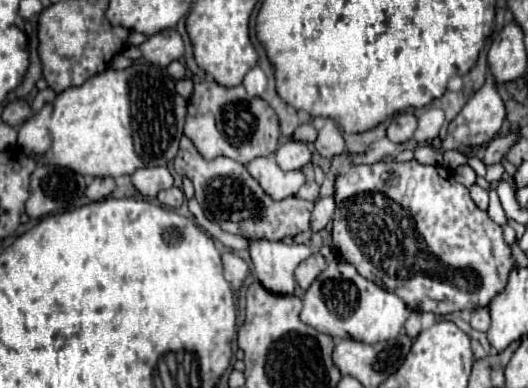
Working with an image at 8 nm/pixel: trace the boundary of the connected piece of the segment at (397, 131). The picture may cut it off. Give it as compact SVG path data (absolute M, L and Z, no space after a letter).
M405 112L405 114L399 114L399 116L393 118L393 122L387 128L387 138L391 142L401 144L401 142L411 140L413 134L415 134L415 130L417 130L417 118L415 118L415 114Z

